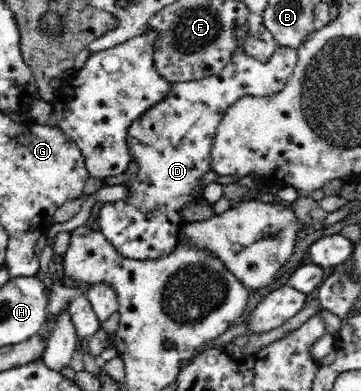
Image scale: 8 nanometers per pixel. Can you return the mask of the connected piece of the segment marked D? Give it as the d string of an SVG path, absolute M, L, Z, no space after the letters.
M279 46L267 62L258 61L246 52L236 52L218 75L208 76L198 81L185 81L174 84L165 100L150 107L142 117L134 121L128 129L126 144L132 161L138 164L137 174L124 186L128 186L128 197L114 202L105 202L98 215L99 230L114 245L120 255L137 260L157 260L167 256L177 246L177 237L188 222L178 211L186 205L202 199L194 193L204 188L202 177L211 170L211 149L214 136L225 111L235 101L244 96L268 97L282 92L297 64L297 51L294 48Z

